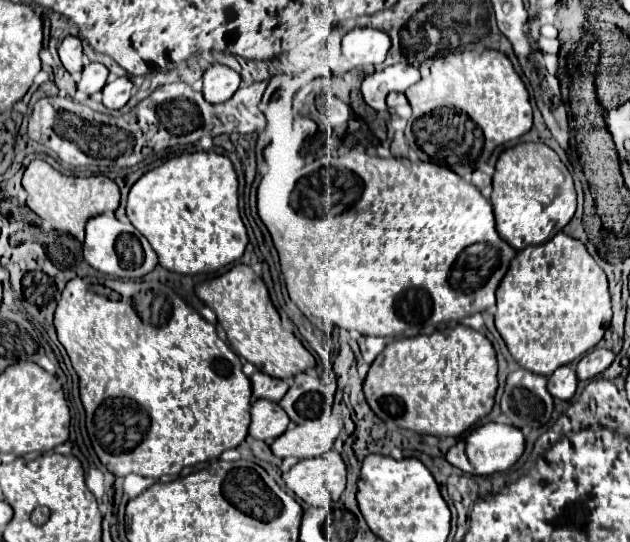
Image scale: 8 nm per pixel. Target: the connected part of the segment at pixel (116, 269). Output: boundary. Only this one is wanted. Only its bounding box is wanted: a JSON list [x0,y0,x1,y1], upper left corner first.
[84,214,158,278]

